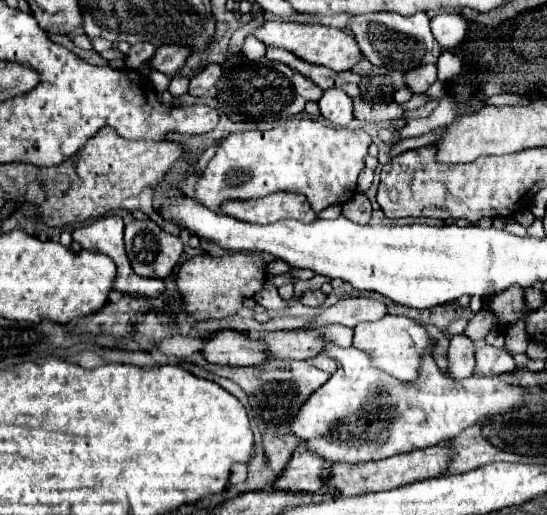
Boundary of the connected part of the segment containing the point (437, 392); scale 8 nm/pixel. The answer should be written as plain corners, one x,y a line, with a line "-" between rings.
326,346
326,356
338,362
338,370
320,386
298,410
290,422
290,432
298,436
306,448
328,462
376,462
404,452
424,450
450,438
486,416
502,414
522,406
524,388
508,384
502,378
470,376
452,380
440,372
430,351
420,364
420,376
412,382
402,382
370,362
362,350

